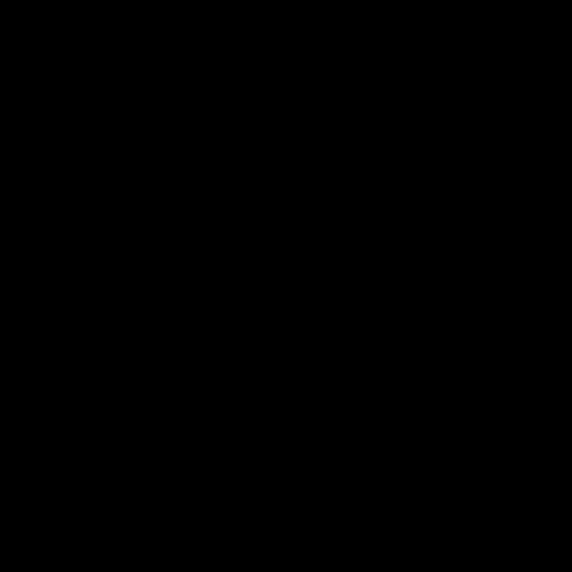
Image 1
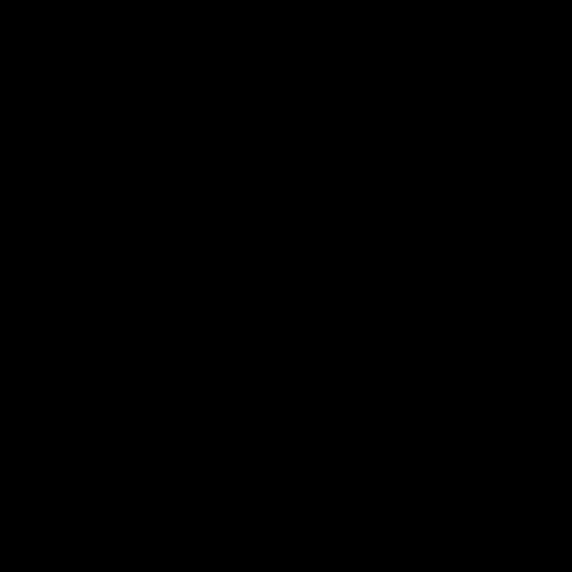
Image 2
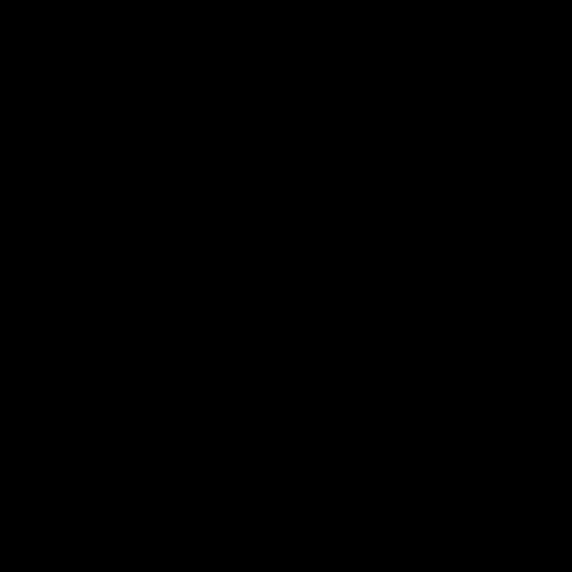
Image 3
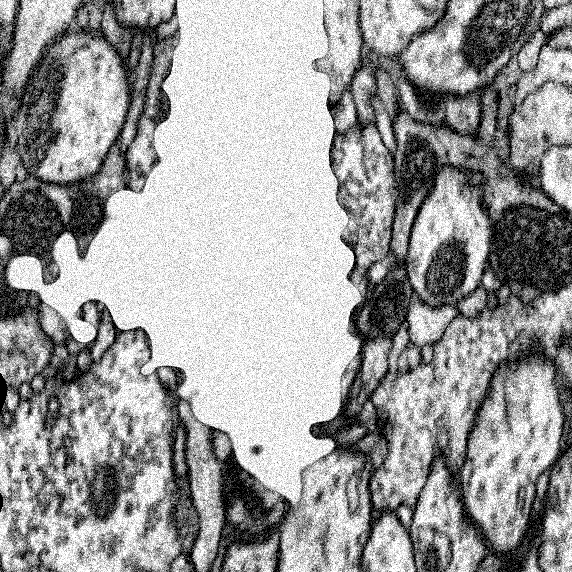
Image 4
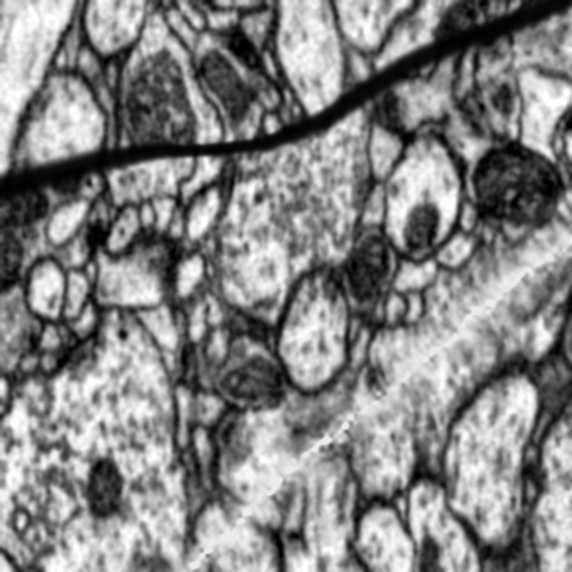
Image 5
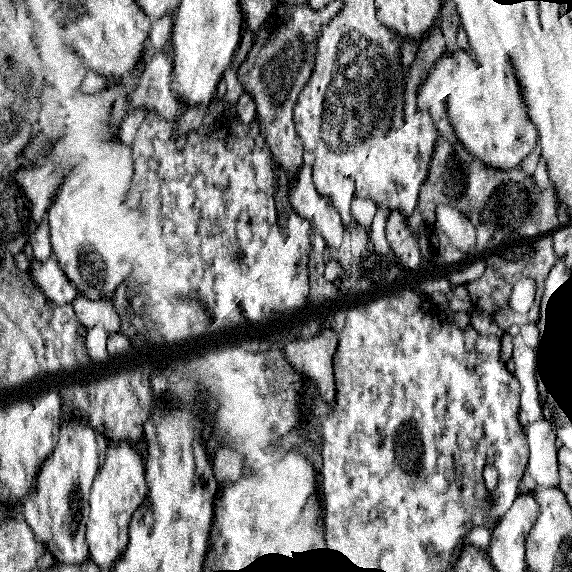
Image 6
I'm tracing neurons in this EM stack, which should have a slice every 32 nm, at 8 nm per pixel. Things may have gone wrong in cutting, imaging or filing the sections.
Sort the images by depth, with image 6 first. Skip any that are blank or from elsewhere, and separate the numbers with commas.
6, 5, 4

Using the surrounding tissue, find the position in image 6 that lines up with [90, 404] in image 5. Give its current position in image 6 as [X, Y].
[422, 362]

